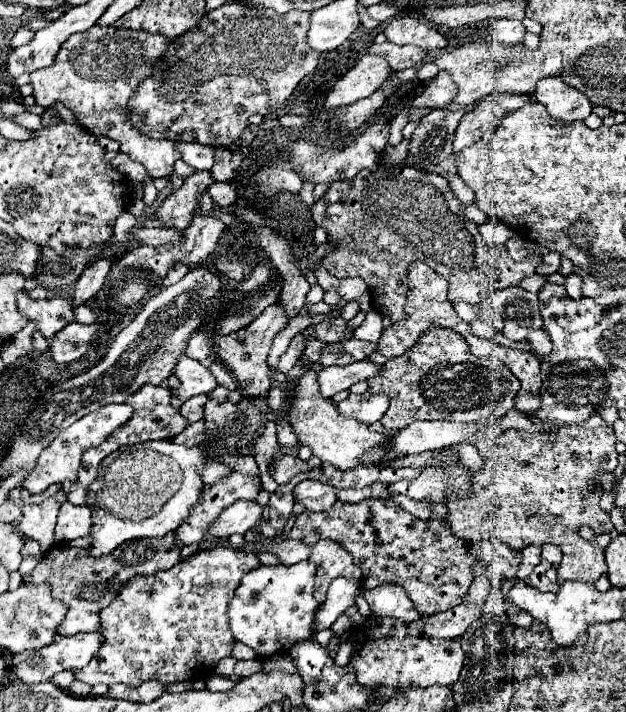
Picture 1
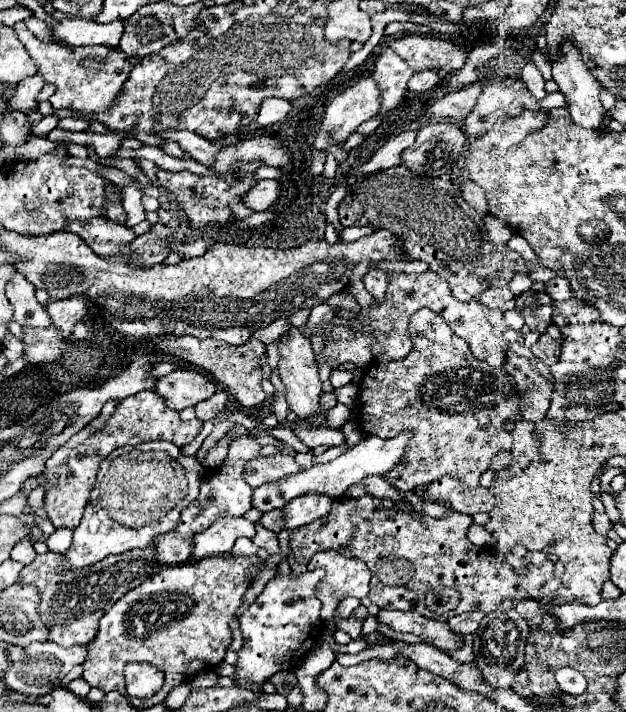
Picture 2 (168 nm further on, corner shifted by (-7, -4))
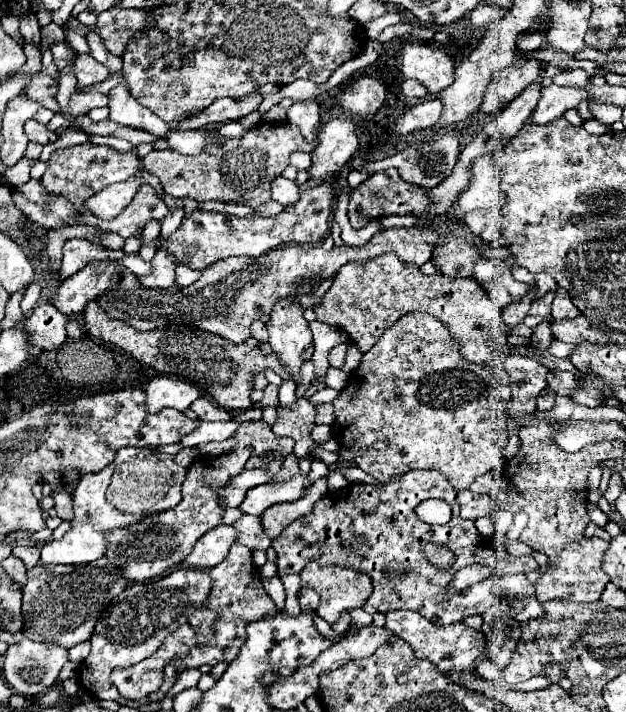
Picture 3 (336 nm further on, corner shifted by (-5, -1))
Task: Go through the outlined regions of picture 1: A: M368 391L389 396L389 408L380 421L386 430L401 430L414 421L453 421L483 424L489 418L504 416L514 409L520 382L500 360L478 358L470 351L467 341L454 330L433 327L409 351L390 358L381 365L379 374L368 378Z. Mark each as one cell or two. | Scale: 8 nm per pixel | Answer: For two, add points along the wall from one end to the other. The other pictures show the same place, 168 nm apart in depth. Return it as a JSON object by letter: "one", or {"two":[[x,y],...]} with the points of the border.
{"A":"one"}

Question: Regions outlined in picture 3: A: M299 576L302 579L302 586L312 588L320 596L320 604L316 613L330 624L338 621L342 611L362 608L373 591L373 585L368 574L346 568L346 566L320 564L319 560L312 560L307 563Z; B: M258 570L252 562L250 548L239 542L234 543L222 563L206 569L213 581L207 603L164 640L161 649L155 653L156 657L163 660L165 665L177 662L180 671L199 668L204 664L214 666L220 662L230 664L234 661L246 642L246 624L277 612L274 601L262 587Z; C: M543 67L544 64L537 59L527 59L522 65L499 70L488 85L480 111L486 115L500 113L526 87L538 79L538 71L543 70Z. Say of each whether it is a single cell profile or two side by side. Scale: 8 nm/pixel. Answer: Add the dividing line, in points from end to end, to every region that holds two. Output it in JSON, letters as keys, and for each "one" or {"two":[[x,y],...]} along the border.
{"A":"one","B":"one","C":"one"}

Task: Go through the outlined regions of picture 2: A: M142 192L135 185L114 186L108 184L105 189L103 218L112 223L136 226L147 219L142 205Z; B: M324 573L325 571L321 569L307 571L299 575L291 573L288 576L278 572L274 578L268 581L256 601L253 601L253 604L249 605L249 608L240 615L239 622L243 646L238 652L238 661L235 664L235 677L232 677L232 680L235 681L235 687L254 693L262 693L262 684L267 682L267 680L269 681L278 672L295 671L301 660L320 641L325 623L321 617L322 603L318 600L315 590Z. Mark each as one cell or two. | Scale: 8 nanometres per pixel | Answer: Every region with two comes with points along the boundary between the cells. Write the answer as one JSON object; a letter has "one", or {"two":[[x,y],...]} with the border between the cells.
{"A":{"two":[[123,188],[122,204],[126,212],[126,224]]},"B":"one"}

